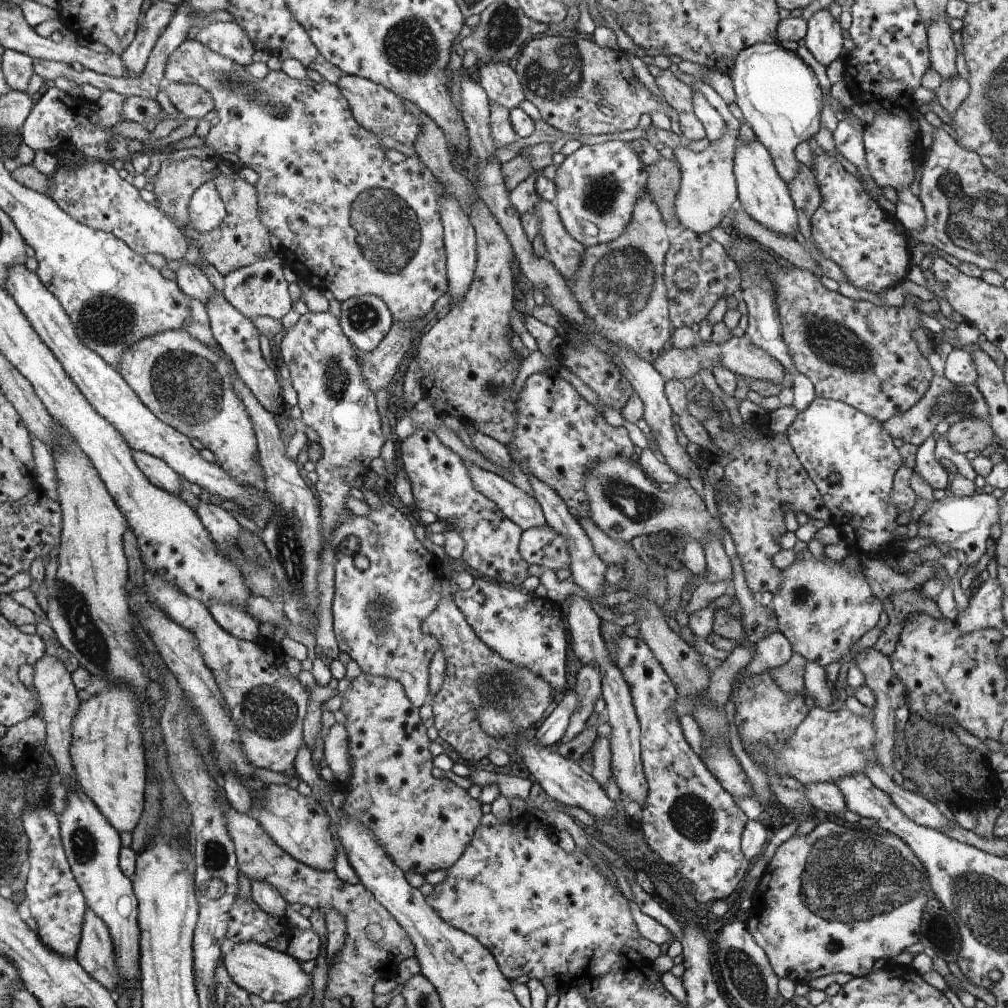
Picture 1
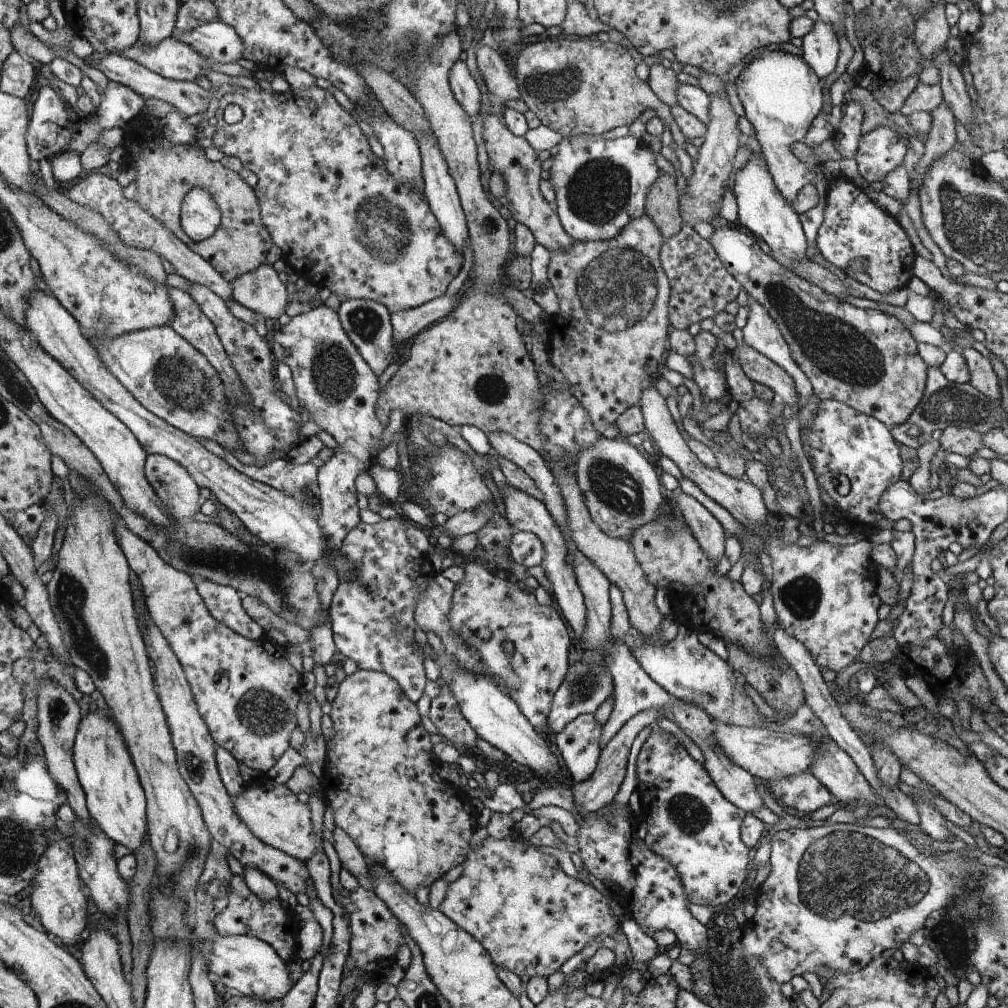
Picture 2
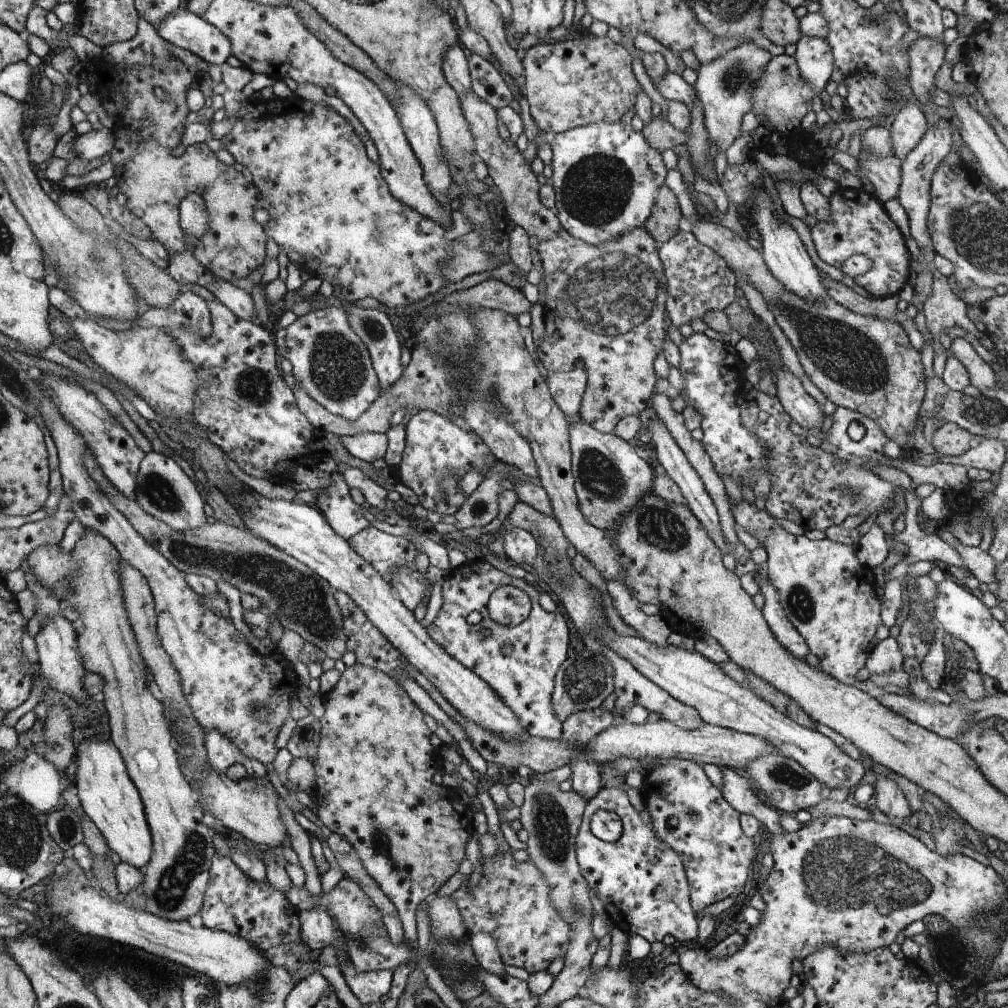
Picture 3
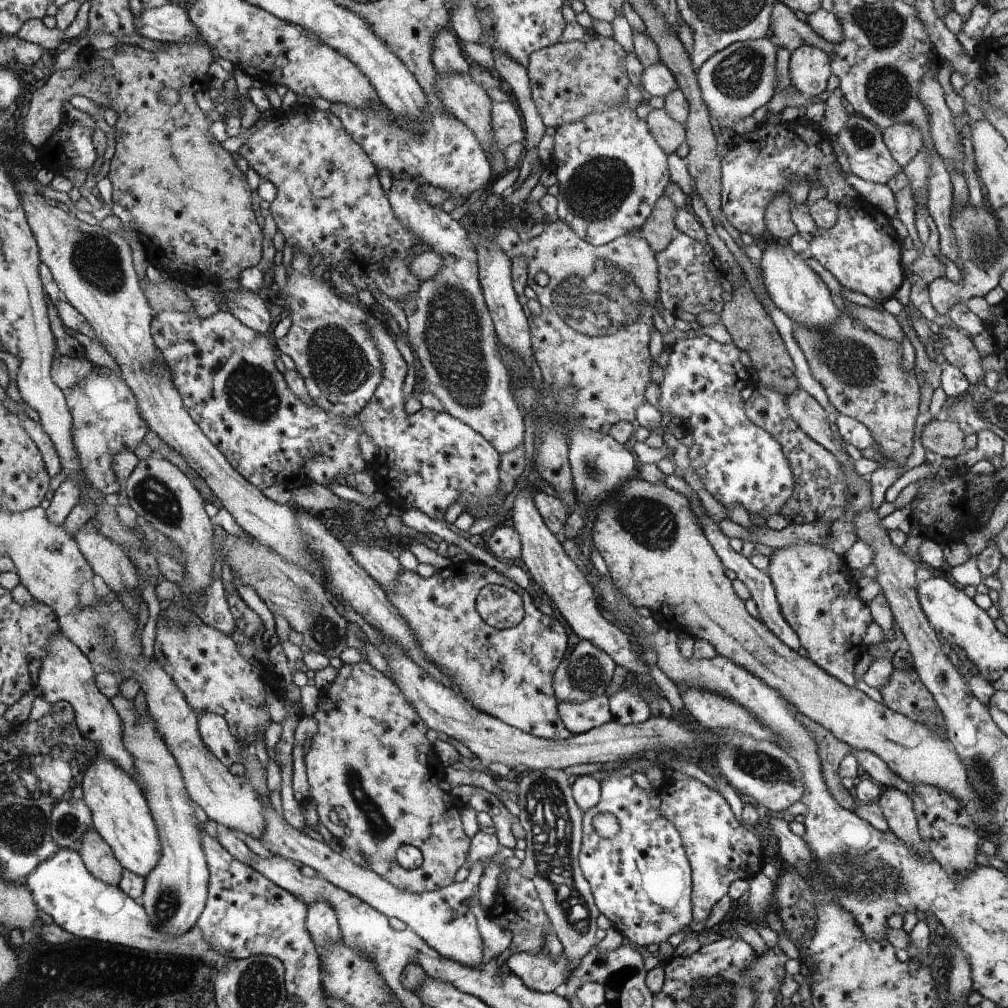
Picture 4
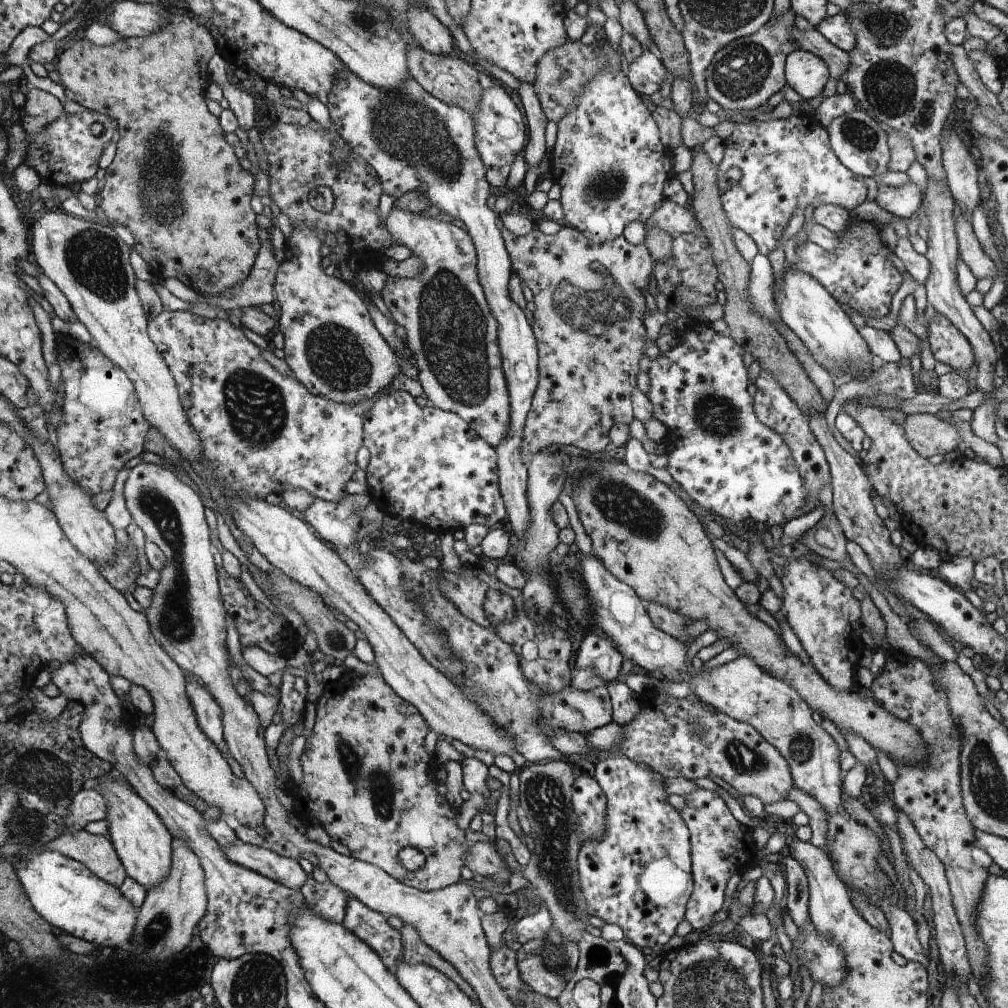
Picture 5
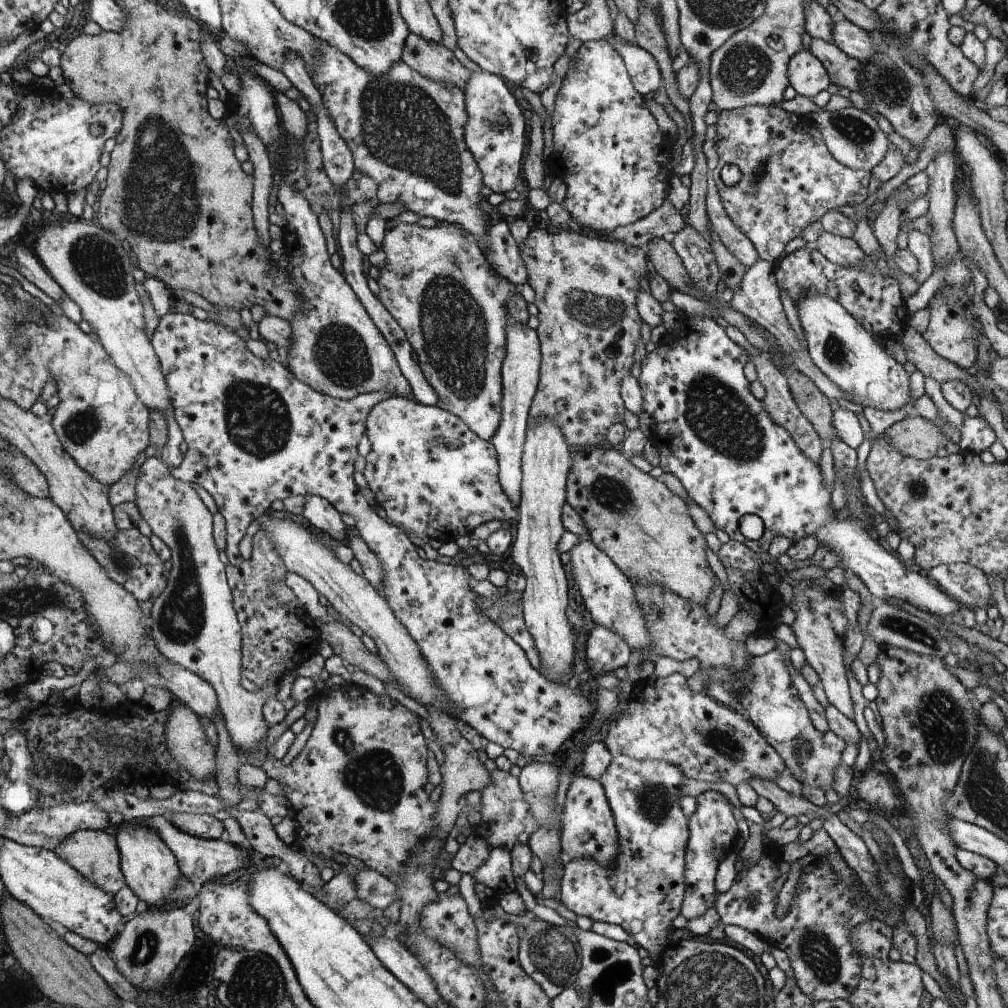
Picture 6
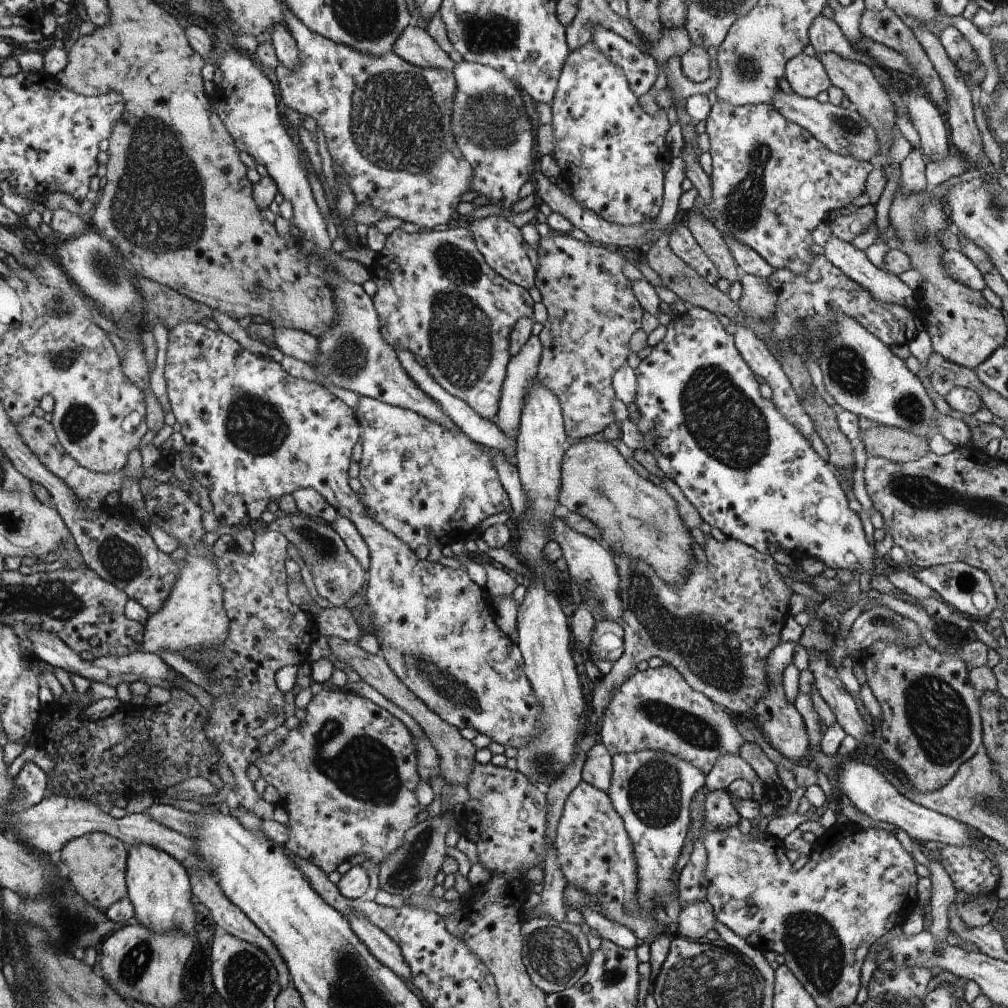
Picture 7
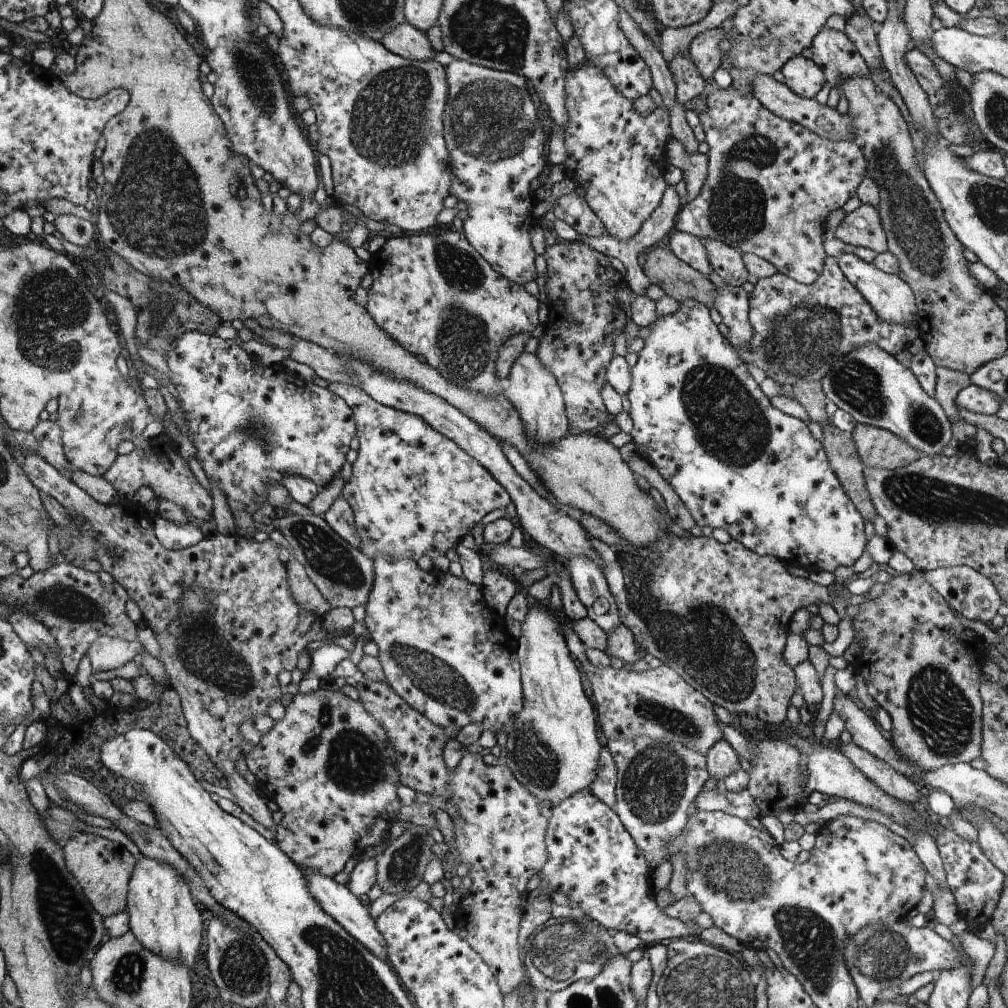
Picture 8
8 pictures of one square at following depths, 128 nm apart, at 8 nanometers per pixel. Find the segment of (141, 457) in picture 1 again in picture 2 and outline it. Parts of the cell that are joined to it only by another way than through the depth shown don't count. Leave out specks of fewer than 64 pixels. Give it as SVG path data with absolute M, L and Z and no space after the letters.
M149 454L146 473L169 516L181 523L192 519L200 511L200 486L183 465L164 455Z

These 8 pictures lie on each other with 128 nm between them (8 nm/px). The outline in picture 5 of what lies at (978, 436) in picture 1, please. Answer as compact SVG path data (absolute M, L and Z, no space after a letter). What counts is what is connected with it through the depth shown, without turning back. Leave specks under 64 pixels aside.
M912 413L904 417L905 437L912 445L912 448L925 459L935 454L948 454L948 452L958 450L960 444L960 433L954 424L944 419L938 419L932 413Z

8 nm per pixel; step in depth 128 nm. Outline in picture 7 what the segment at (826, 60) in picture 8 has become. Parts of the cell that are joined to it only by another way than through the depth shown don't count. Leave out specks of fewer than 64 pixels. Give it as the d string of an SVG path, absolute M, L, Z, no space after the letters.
M818 15L809 28L809 42L815 48L818 58L822 53L835 52L847 59L858 59L852 44L845 37L834 19Z

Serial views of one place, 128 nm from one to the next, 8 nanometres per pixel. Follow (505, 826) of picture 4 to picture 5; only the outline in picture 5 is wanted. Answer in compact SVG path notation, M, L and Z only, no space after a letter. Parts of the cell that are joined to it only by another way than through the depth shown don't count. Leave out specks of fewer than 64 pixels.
M474 757L461 760L463 786L470 792L470 798L464 801L460 811L460 824L469 829L469 824L478 812L482 813L490 805L491 790L487 785L488 767Z

